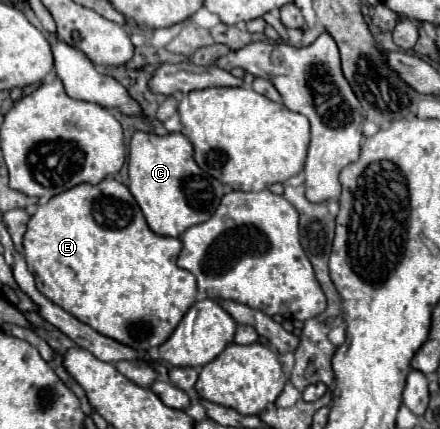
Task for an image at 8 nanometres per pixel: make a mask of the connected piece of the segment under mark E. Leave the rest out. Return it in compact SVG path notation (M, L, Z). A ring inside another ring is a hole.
M106 177L102 183L98 185L90 185L90 183L80 183L60 195L54 195L48 203L40 205L38 211L30 217L28 221L28 231L24 235L24 257L26 257L26 263L28 263L28 269L30 273L36 277L36 287L42 295L46 295L52 303L56 303L58 307L62 307L64 311L68 311L70 315L74 315L78 321L82 323L88 323L94 331L134 349L134 351L148 351L152 347L160 347L170 335L172 331L176 329L176 325L180 323L180 319L184 317L184 313L194 305L196 301L196 295L198 295L198 289L196 289L196 279L190 271L186 269L180 269L176 265L176 259L178 259L178 253L182 251L182 241L180 239L174 239L174 237L160 237L156 233L150 231L150 227L146 225L146 219L138 207L138 203L134 201L132 193L128 191L126 185L118 183L116 179L110 179Z

